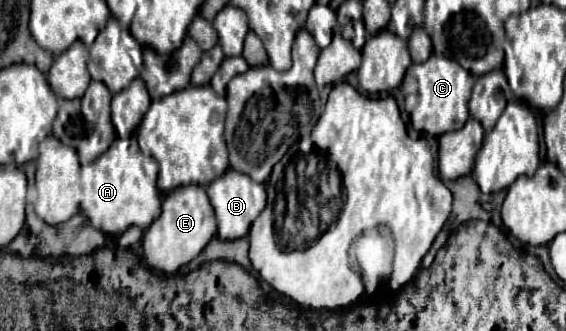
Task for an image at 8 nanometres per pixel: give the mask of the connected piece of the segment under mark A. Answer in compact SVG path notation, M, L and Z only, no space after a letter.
M115 139L103 155L81 167L81 211L89 223L109 235L121 235L131 225L147 229L161 211L161 197L155 185L157 167L157 161L139 149L137 139Z

